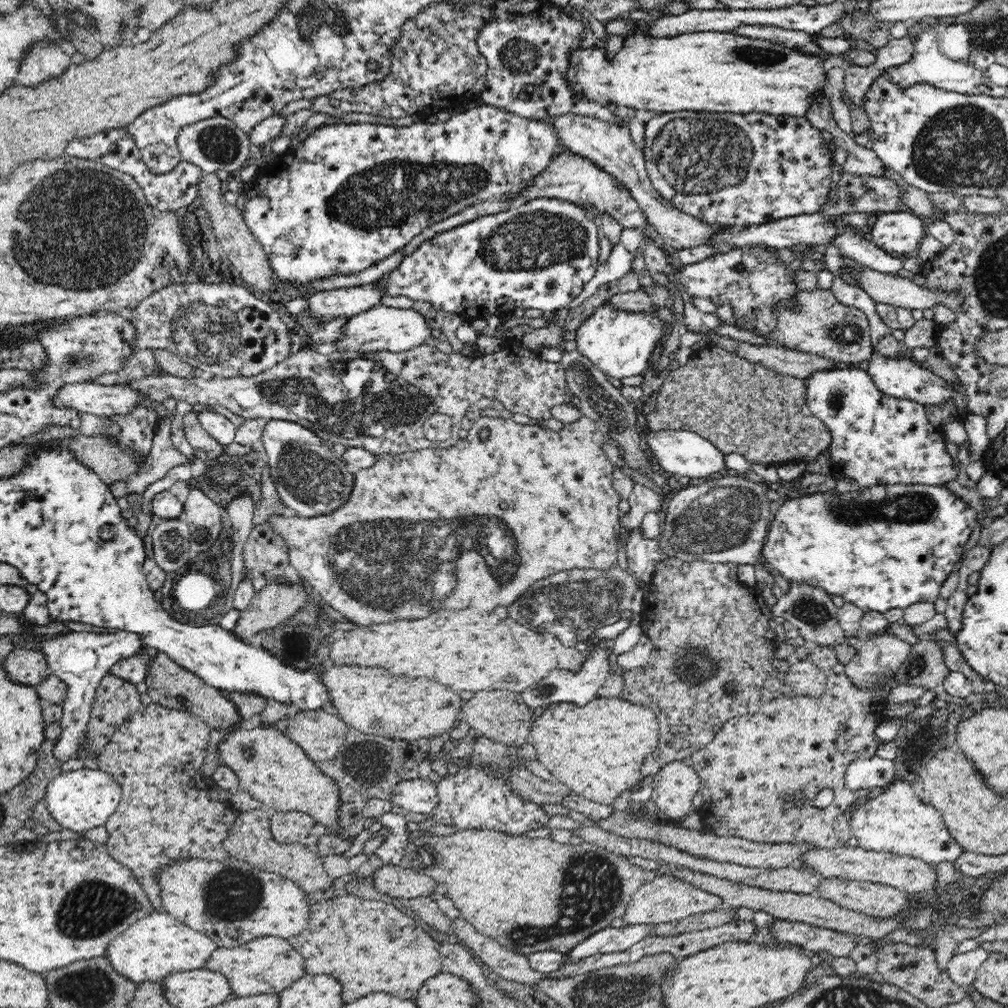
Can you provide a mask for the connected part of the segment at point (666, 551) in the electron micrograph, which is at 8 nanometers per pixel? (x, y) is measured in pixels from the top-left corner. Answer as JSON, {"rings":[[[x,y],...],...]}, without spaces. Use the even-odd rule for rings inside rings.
{"rings":[[[720,476],[708,479],[700,484],[686,485],[680,490],[669,492],[663,526],[658,538],[659,552],[663,556],[676,557],[685,563],[706,561],[732,564],[758,564],[758,556],[764,546],[770,521],[771,500],[766,496],[766,488],[758,482],[738,476]]]}

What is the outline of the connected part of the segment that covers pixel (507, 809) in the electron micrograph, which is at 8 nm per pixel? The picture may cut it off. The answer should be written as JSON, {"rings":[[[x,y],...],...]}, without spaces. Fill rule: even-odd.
{"rings":[[[460,767],[454,775],[446,775],[438,781],[439,803],[433,810],[438,824],[452,824],[460,829],[498,828],[511,835],[522,834],[546,824],[547,816],[536,803],[520,799],[512,792],[502,777],[494,777],[492,771],[480,767]]]}

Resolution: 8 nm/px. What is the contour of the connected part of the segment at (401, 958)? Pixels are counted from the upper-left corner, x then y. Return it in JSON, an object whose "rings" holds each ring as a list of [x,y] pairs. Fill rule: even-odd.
{"rings":[[[326,872],[332,880],[330,888],[310,892],[310,920],[302,932],[290,936],[288,942],[304,957],[305,973],[330,974],[342,985],[343,1003],[354,1002],[372,992],[385,992],[403,999],[413,999],[422,984],[443,970],[439,945],[422,929],[422,918],[404,902],[414,897],[362,896],[362,884],[346,884],[346,872]]]}

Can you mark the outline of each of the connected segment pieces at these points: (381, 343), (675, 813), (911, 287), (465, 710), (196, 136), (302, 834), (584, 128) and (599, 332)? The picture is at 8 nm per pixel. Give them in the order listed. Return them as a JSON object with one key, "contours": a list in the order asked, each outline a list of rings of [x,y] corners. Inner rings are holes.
{"contours":[[[[376,305],[350,316],[346,324],[342,326],[342,336],[334,340],[336,351],[348,352],[348,348],[356,349],[362,353],[375,352],[402,352],[422,345],[431,333],[430,327],[426,325],[426,319],[413,309],[400,309],[385,305]]],[[[681,762],[664,765],[655,775],[651,800],[661,818],[679,819],[693,812],[692,798],[700,788],[698,773]]],[[[865,269],[858,274],[863,288],[875,302],[883,302],[906,309],[926,310],[936,302],[942,302],[948,308],[958,308],[962,304],[962,295],[956,293],[938,293],[930,291],[912,282],[912,279],[900,278],[889,273]]],[[[508,690],[478,692],[472,700],[468,700],[462,706],[460,712],[462,719],[468,722],[470,728],[473,728],[477,735],[484,736],[511,748],[529,743],[530,728],[528,726],[534,722],[532,710],[524,704],[522,696],[516,694],[516,692],[508,692]]],[[[218,116],[198,121],[182,129],[178,136],[178,147],[182,161],[200,167],[204,173],[212,174],[217,170],[225,170],[236,176],[243,169],[253,145],[249,137],[231,120]]],[[[277,810],[271,818],[271,833],[280,844],[301,843],[314,825],[314,819],[308,814]]],[[[568,113],[557,117],[548,117],[544,121],[551,121],[552,127],[556,130],[558,139],[572,148],[576,155],[590,160],[597,168],[612,175],[620,186],[624,186],[632,196],[632,199],[645,212],[647,222],[653,224],[659,235],[666,243],[666,249],[671,252],[672,248],[692,248],[704,244],[714,232],[718,232],[723,226],[708,225],[700,219],[694,218],[676,208],[663,199],[654,189],[652,181],[646,169],[646,162],[643,152],[638,150],[629,128],[611,124],[609,121],[602,121],[593,117]]],[[[656,285],[649,292],[652,302],[652,311],[627,312],[614,309],[612,305],[604,303],[598,307],[586,322],[583,322],[575,331],[577,351],[589,358],[604,374],[622,380],[636,374],[647,374],[650,357],[657,347],[664,346],[668,335],[664,332],[666,322],[658,318],[658,311],[669,305],[670,295],[663,286]]]]}

